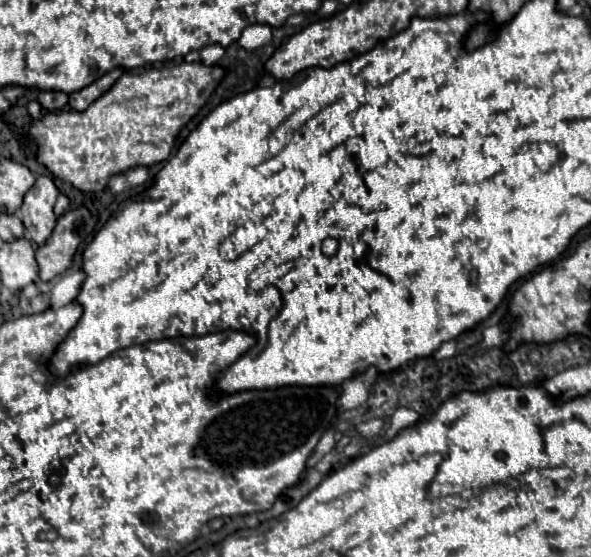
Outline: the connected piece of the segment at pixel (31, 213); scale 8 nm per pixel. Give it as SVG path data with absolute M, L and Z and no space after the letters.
M39 175L35 185L27 191L23 205L19 207L19 217L27 229L27 235L37 245L45 243L45 239L49 239L49 235L55 227L57 217L53 213L53 205L55 205L57 195L59 195L59 191L57 191L53 179Z

